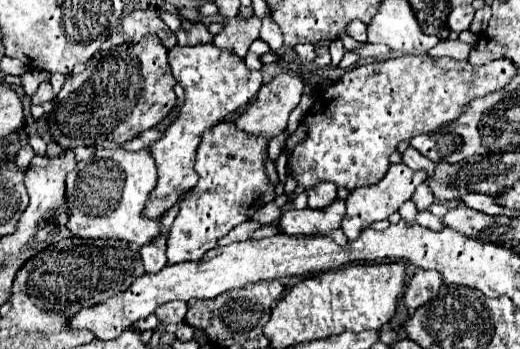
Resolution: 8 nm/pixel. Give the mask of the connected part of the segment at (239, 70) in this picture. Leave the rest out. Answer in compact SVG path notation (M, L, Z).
M196 45L196 47L178 47L168 53L174 79L184 87L186 99L180 107L178 119L164 131L164 137L150 147L150 153L158 169L158 185L152 191L152 201L148 201L148 217L158 217L170 209L178 197L192 189L198 181L194 173L194 159L202 133L220 123L228 113L248 105L262 85L260 71L250 71L244 61L216 49L216 45Z

